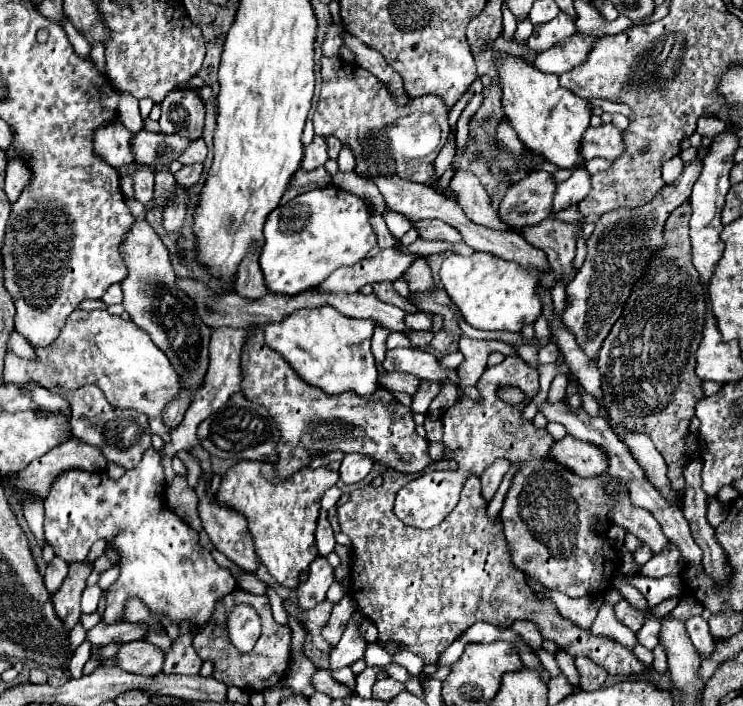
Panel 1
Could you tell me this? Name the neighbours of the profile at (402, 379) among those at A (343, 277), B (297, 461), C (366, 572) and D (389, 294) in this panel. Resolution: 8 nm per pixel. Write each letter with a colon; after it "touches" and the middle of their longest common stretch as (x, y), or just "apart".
A: apart
B: touches (385, 389)
C: apart
D: apart

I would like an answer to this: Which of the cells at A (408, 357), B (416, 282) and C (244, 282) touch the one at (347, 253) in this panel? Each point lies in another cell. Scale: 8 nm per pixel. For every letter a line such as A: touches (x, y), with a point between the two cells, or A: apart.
A: apart
B: apart
C: touches (262, 273)

